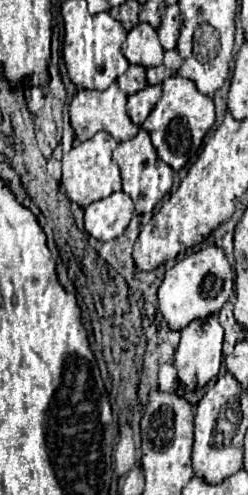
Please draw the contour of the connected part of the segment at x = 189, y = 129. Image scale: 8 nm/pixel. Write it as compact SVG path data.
M179 74L167 78L161 86L163 86L163 96L141 126L149 132L159 158L167 162L173 170L179 170L197 156L203 136L215 122L215 104L209 96L197 90L193 80L183 78Z

